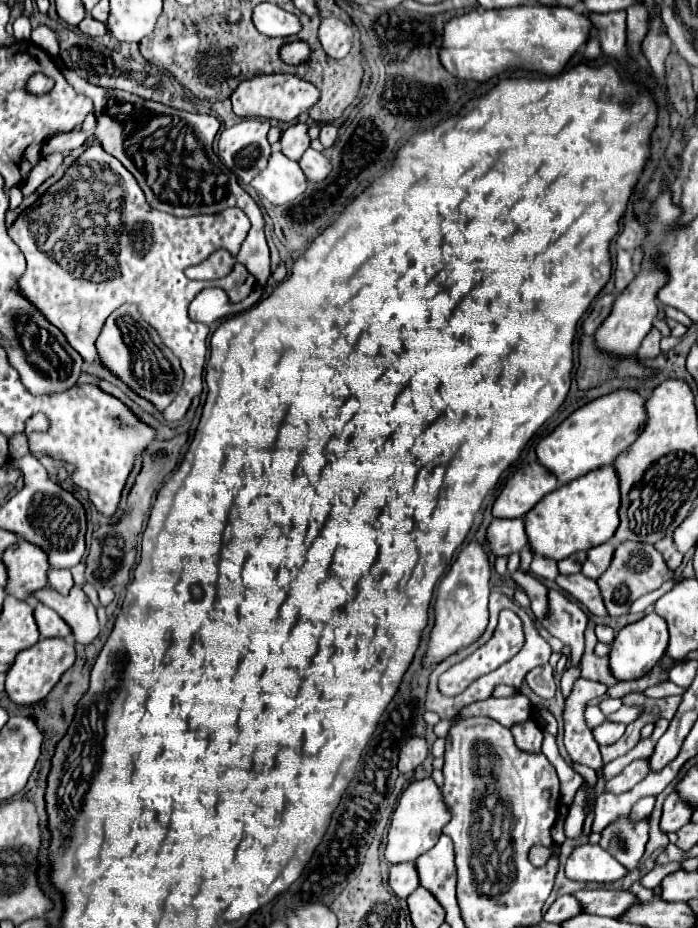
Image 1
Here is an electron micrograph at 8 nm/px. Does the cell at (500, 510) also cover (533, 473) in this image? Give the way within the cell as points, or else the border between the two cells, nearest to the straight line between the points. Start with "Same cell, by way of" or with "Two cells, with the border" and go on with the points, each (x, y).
Same cell, by way of (511, 503)

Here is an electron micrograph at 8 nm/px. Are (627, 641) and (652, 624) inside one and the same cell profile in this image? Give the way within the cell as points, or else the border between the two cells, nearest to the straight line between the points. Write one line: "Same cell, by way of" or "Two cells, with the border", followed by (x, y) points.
Same cell, by way of (648, 619)

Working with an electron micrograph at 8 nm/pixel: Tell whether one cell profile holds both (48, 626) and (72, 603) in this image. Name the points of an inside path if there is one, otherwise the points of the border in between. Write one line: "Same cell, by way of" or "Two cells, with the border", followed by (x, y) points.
Two cells, with the border (35, 601), (46, 604), (61, 616), (70, 628), (71, 638)

